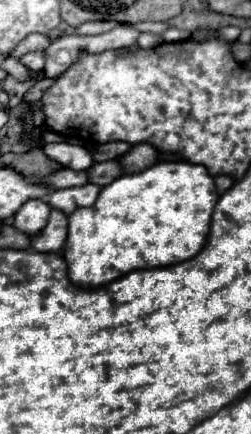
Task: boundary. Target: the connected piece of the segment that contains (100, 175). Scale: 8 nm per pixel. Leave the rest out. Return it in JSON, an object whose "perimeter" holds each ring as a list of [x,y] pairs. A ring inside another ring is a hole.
{"perimeter":[[[107,160],[107,162],[99,162],[93,164],[93,168],[89,170],[89,180],[95,182],[99,188],[111,184],[115,178],[119,178],[123,174],[123,168],[117,160]]]}

